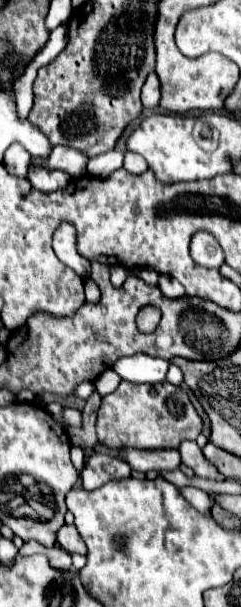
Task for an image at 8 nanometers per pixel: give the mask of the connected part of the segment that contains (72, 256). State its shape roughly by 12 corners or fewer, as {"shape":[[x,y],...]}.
{"shape":[[61,223],[53,235],[57,257],[87,279],[91,263],[75,247],[75,229]]}

